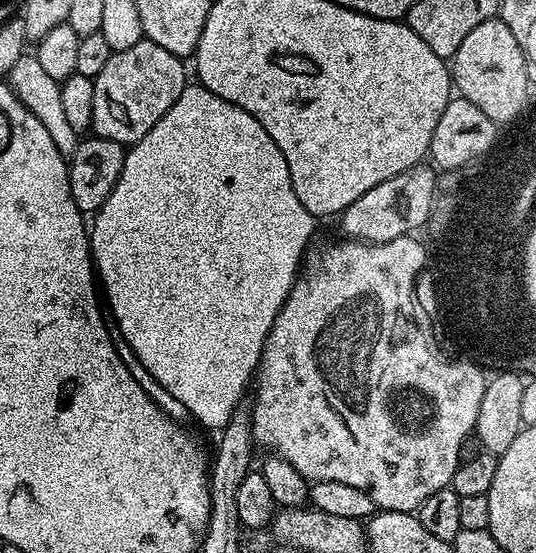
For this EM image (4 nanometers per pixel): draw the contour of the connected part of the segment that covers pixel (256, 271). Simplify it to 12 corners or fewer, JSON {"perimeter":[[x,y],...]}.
{"perimeter":[[200,85],[89,250],[116,334],[220,433],[315,217]]}

